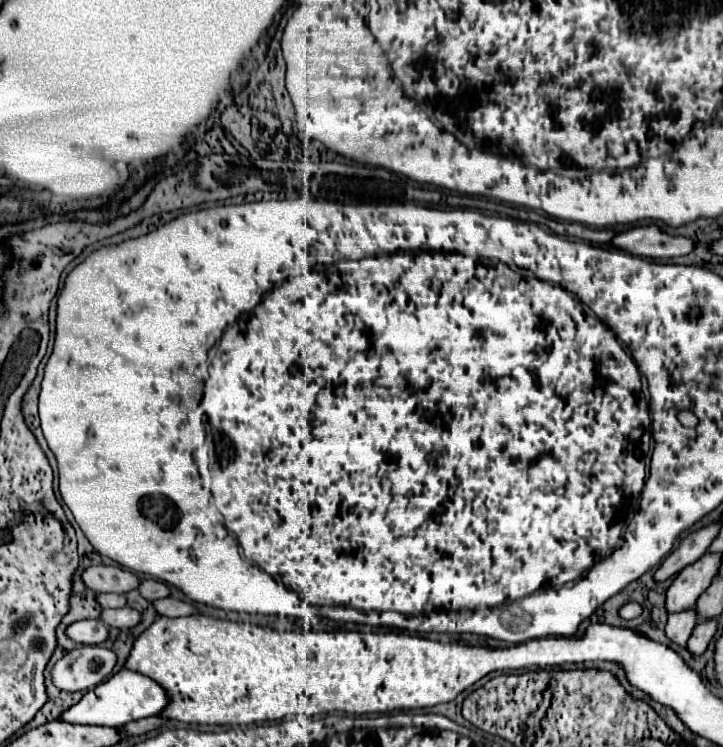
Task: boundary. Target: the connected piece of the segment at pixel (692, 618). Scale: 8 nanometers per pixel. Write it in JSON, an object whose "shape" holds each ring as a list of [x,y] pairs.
{"shape":[[[686,610],[680,614],[670,614],[668,616],[668,624],[666,624],[666,636],[670,642],[678,644],[678,646],[686,646],[692,630],[696,626],[696,612],[694,610]]]}

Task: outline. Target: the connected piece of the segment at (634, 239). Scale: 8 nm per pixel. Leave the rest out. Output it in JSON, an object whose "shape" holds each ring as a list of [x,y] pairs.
{"shape":[[[654,224],[622,230],[610,240],[610,244],[630,254],[646,256],[646,258],[674,258],[674,256],[686,256],[692,252],[690,238],[664,234]]]}

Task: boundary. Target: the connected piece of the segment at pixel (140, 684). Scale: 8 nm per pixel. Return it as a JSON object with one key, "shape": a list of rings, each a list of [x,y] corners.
{"shape":[[[120,670],[106,682],[98,684],[96,688],[88,690],[80,702],[70,706],[58,720],[70,722],[70,724],[90,724],[90,726],[110,726],[110,728],[120,728],[128,722],[146,718],[146,716],[156,716],[164,706],[166,706],[166,692],[152,682],[148,676],[136,674],[132,670]]]}

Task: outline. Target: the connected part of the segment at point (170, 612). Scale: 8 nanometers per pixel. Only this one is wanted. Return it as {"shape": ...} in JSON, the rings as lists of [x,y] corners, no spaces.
{"shape":[[[160,598],[160,600],[154,600],[152,602],[154,610],[160,614],[160,616],[190,616],[190,614],[196,614],[194,606],[182,602],[182,600],[176,600],[176,598]]]}

